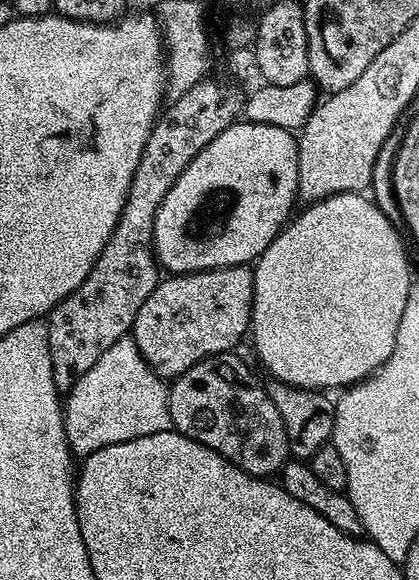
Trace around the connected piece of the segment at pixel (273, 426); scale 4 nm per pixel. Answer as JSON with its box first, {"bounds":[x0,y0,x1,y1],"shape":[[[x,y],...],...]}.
{"bounds":[168,353,289,479],"shape":[[[236,353],[206,357],[190,365],[186,373],[171,380],[168,387],[168,408],[173,431],[214,449],[222,457],[238,465],[238,469],[255,475],[258,479],[275,476],[289,462],[286,429],[282,425],[282,417],[278,417],[278,409],[274,409],[274,401],[268,396],[268,388],[252,376],[251,369]]]}

